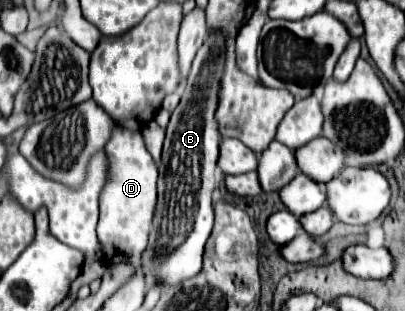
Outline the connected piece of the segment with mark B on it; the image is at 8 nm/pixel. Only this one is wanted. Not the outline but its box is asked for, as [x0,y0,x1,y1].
[143,32,225,284]

